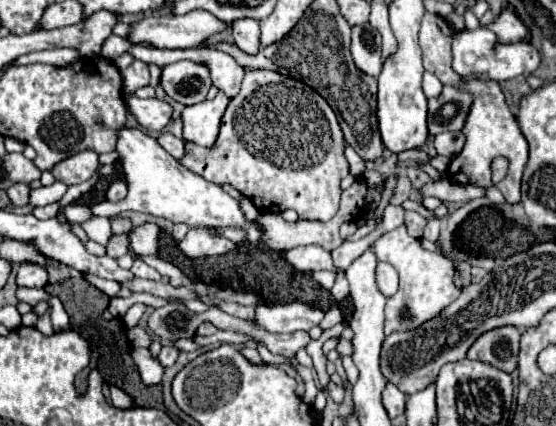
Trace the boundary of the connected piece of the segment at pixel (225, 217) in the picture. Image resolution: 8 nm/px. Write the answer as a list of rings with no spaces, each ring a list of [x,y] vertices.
[[[122,129],[118,135],[118,145],[116,145],[120,157],[122,157],[122,171],[124,177],[128,179],[128,195],[120,201],[113,203],[107,200],[94,204],[90,207],[94,211],[94,216],[100,217],[116,217],[122,214],[122,211],[138,211],[138,213],[148,213],[154,217],[164,217],[170,219],[172,223],[186,223],[188,227],[220,227],[220,225],[252,225],[244,213],[238,207],[238,201],[234,197],[230,197],[228,193],[222,191],[220,185],[206,181],[204,177],[192,173],[190,169],[186,169],[184,165],[180,165],[172,155],[168,155],[158,143],[156,139],[148,137],[142,129]]]

